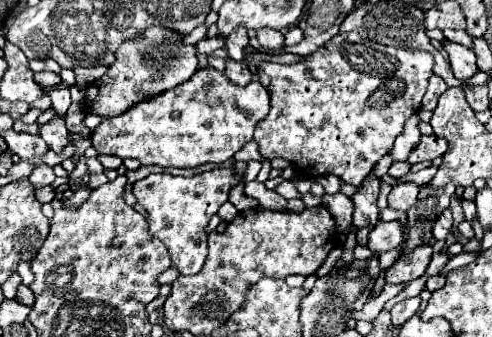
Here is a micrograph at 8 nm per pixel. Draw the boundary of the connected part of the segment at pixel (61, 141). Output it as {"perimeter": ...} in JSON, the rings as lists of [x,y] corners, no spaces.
{"perimeter":[[[54,117],[50,123],[42,125],[40,135],[48,143],[48,147],[54,149],[54,153],[62,153],[62,149],[68,145],[68,129],[64,125],[64,119],[60,117]]]}

